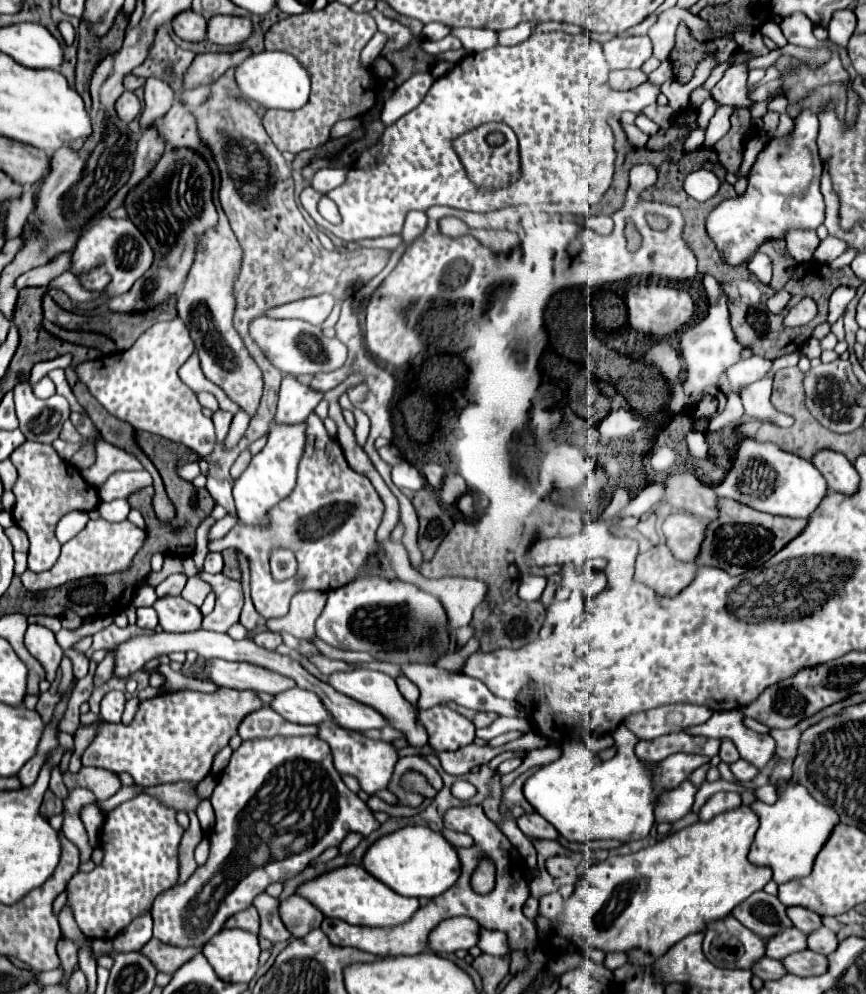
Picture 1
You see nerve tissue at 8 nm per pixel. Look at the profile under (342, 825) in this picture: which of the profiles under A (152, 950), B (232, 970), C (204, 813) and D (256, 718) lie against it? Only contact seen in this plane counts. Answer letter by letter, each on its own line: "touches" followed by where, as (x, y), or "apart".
A: touches (174, 946)
B: touches (212, 937)
C: touches (214, 816)
D: touches (280, 736)

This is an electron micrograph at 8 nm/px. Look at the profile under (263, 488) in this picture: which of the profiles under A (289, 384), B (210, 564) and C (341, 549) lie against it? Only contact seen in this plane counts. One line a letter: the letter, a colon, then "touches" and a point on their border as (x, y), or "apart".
A: touches (290, 423)
B: apart
C: touches (291, 490)

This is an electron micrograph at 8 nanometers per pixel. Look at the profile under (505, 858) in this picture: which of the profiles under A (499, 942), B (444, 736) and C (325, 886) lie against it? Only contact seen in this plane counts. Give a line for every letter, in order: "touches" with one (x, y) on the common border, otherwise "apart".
A: touches (499, 931)
B: apart
C: touches (372, 926)

